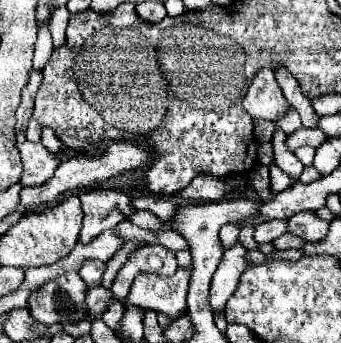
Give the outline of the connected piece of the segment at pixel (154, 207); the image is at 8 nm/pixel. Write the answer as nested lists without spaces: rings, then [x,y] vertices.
[[[141,196],[141,198],[135,198],[133,200],[135,208],[137,210],[149,210],[153,212],[159,220],[169,220],[171,216],[175,216],[179,204],[171,198],[165,198],[165,196]]]

